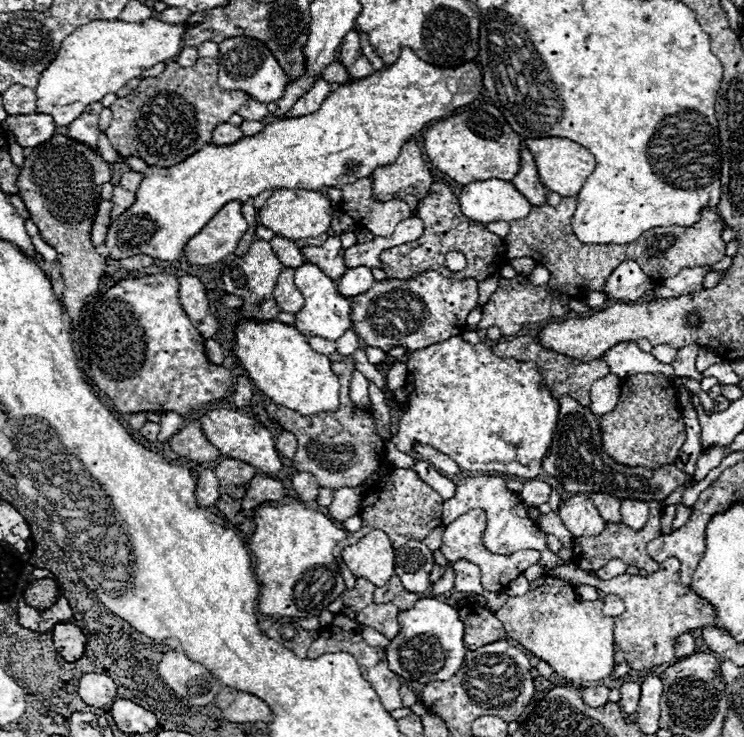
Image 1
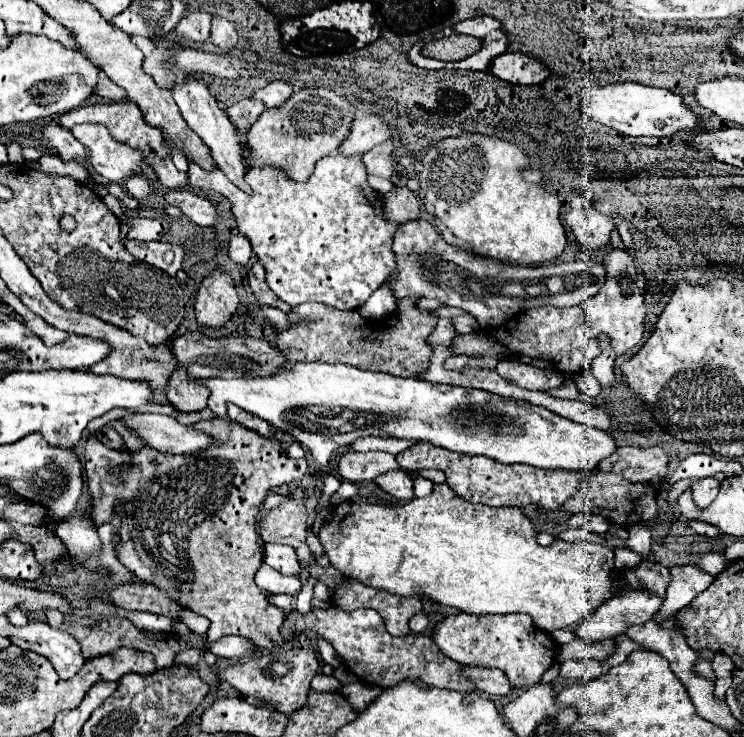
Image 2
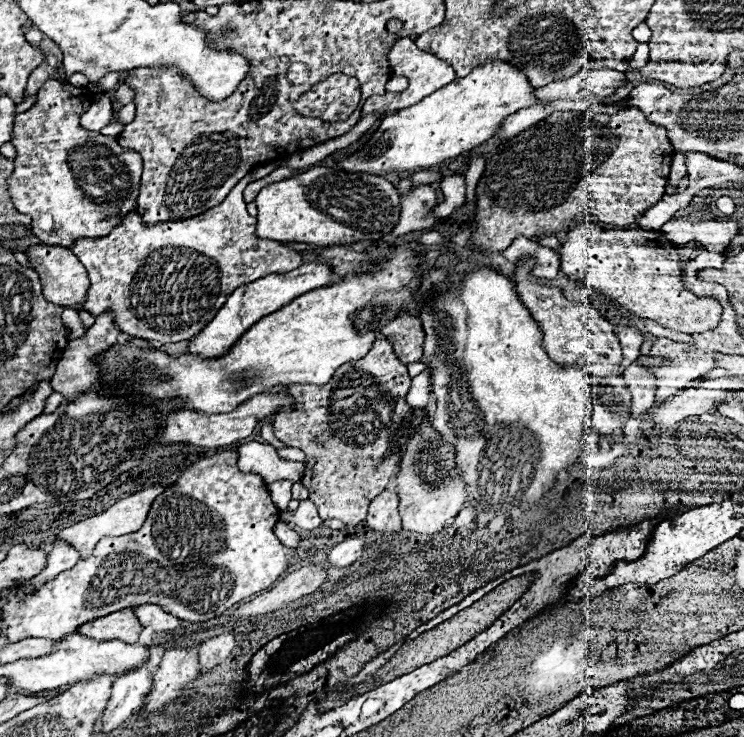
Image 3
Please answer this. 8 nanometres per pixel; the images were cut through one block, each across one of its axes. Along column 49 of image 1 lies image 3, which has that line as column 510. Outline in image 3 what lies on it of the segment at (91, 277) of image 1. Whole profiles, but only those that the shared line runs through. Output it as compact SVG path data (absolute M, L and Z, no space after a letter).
M624 108L616 114L554 112L512 140L502 142L490 158L476 188L476 232L472 232L470 242L486 252L502 252L516 236L536 240L540 234L566 230L578 212L596 214L606 224L628 226L636 214L652 208L664 196L672 156L674 148L666 128L652 124L638 108Z

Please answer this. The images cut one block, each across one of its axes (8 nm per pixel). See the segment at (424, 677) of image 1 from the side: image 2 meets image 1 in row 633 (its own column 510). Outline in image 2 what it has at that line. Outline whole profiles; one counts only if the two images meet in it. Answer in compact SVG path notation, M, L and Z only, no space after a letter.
M296 364L286 366L280 374L268 378L206 378L204 386L210 388L208 408L216 416L226 416L226 404L232 402L250 414L256 414L270 422L274 428L292 434L302 446L312 450L312 456L324 466L325 482L322 487L322 500L330 500L330 496L338 490L341 484L336 475L331 474L327 466L330 456L338 448L350 446L354 440L362 436L380 436L380 438L412 438L430 442L434 446L462 452L462 454L484 454L502 464L530 464L536 468L564 468L564 470L582 470L592 472L598 462L610 456L616 450L614 438L608 432L598 428L578 424L566 420L542 406L522 404L510 398L502 398L484 390L468 390L448 384L434 384L420 378L402 378L388 372L366 372L354 366L342 364Z

